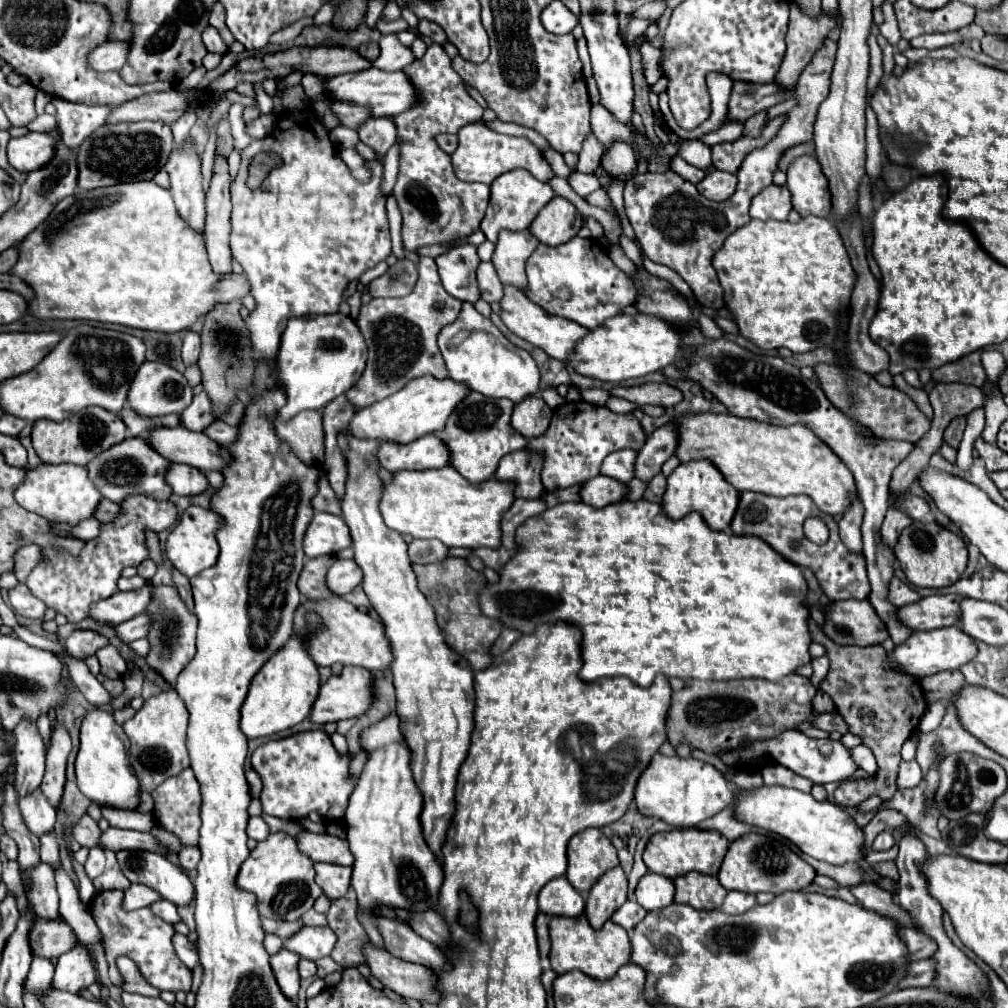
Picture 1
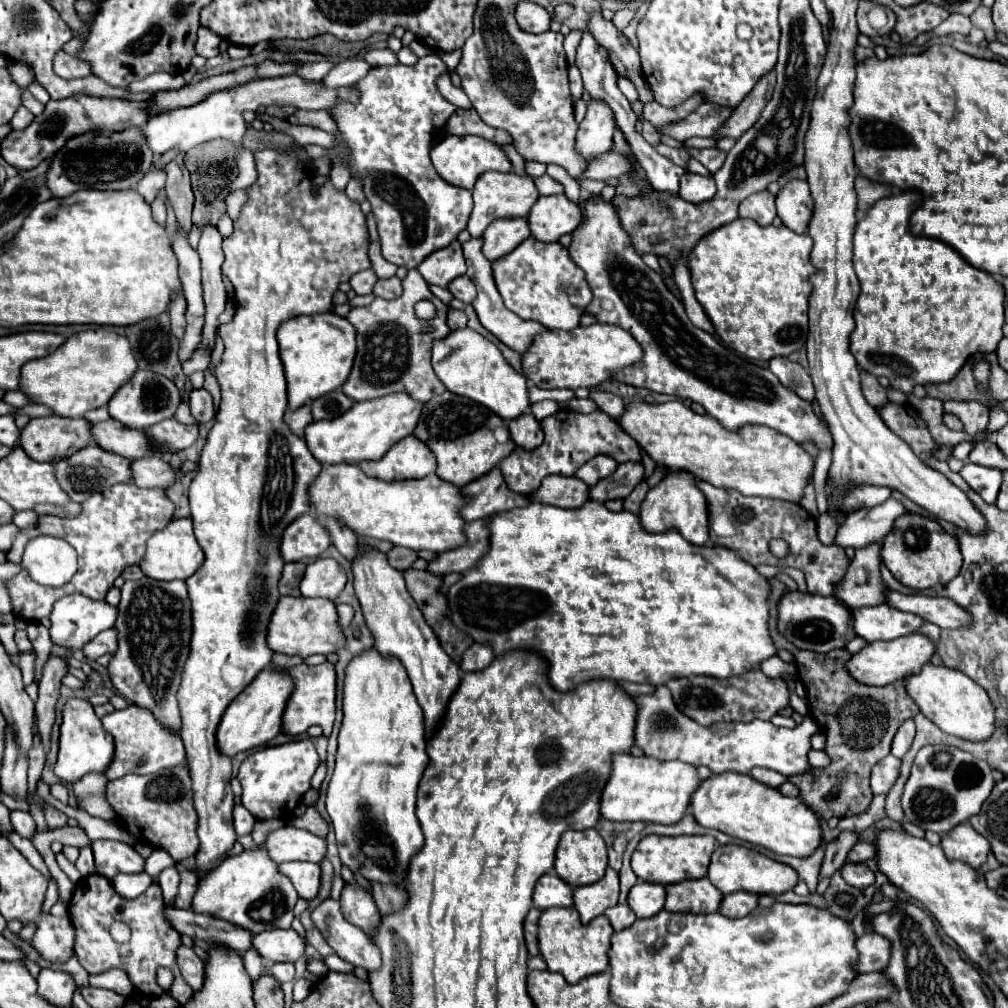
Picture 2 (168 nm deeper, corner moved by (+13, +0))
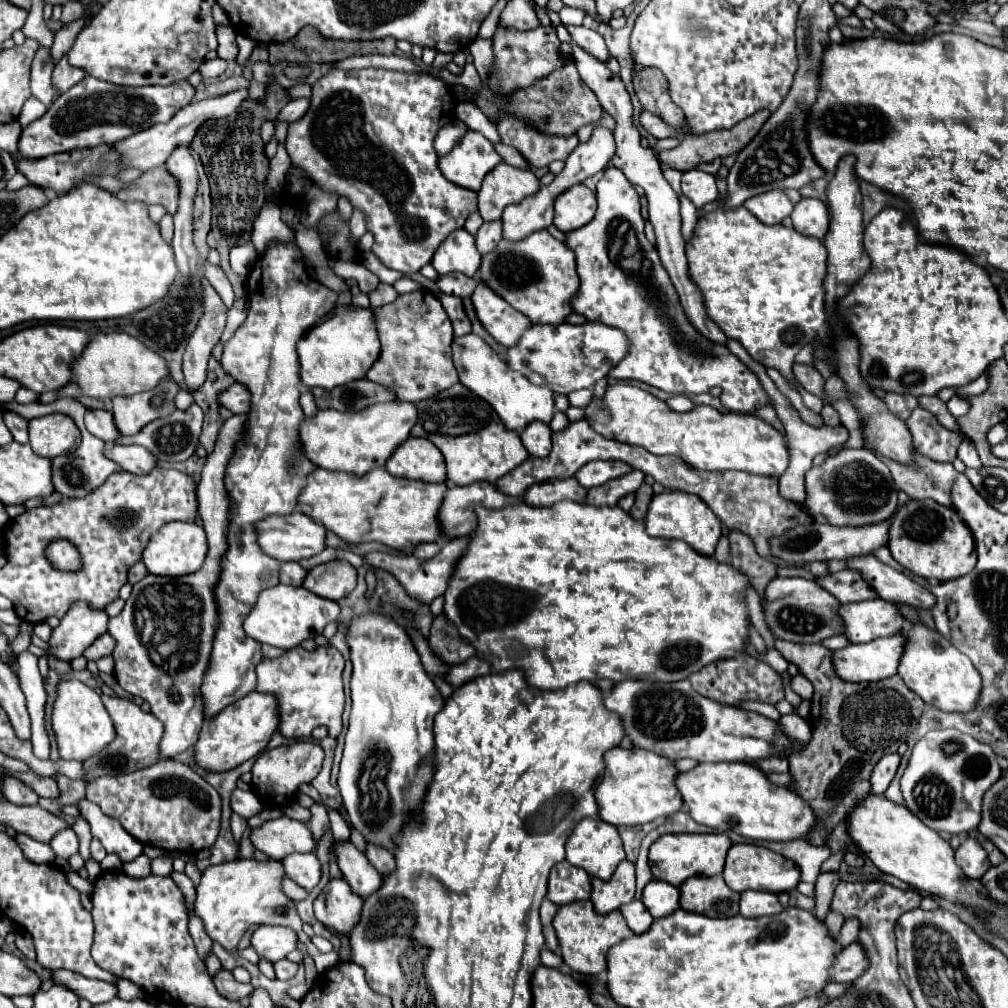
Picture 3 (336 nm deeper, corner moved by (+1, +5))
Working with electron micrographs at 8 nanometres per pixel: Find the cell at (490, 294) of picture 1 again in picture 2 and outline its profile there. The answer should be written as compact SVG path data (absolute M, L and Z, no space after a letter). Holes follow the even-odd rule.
M461 275L461 277L453 279L453 283L449 283L449 291L453 293L455 299L459 299L463 303L471 303L477 295L477 289L473 287L473 283L467 275Z

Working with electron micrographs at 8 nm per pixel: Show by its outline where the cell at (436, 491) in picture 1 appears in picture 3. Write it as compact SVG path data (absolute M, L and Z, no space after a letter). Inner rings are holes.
M319 468L309 476L301 492L299 510L347 542L381 542L391 548L417 548L441 538L439 510L445 494L447 482L425 484L403 480L391 476L385 468L375 468L363 476Z

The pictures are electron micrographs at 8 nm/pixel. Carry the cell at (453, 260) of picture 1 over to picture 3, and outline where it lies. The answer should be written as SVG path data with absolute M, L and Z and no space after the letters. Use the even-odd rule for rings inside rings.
M455 230L435 252L431 266L439 274L461 272L465 276L475 276L481 266L481 254L475 248L475 238L465 230Z

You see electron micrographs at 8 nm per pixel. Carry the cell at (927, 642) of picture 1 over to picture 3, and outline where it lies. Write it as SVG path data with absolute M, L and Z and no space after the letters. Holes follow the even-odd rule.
M895 634L865 644L851 644L833 654L833 664L839 678L847 682L877 682L897 674L907 638Z

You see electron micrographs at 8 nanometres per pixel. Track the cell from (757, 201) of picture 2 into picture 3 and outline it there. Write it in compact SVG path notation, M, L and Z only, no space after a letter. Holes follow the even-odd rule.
M771 190L765 194L757 194L749 200L745 200L745 206L763 224L779 224L793 210L793 204L785 196L783 190Z

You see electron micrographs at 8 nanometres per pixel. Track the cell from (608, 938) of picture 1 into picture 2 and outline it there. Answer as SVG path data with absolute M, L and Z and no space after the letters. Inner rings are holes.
M545 909L539 919L539 949L541 955L545 955L545 963L549 971L561 973L567 983L577 983L583 977L603 973L607 971L609 963L609 947L611 947L611 935L613 927L605 915L599 915L591 923L583 925L577 909Z

